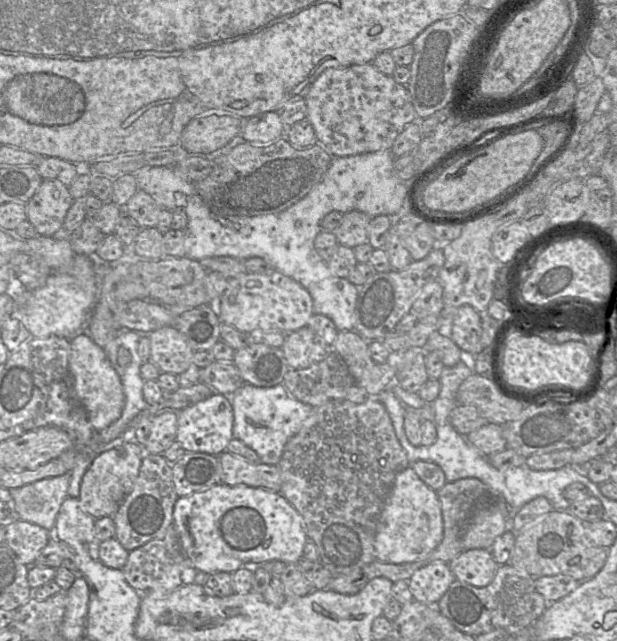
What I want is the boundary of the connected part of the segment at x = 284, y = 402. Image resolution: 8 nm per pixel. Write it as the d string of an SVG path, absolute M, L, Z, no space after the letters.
M244 384L231 396L234 414L233 438L252 448L264 464L277 465L287 442L293 437L314 409L292 397L282 384L256 387Z

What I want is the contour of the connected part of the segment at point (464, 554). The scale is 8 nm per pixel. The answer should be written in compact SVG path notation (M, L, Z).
M487 549L464 550L449 562L456 580L475 587L489 585L499 566Z

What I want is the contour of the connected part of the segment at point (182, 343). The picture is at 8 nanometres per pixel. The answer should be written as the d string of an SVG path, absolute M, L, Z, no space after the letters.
M165 326L148 334L150 342L149 362L155 364L161 373L179 375L192 366L195 351L189 346L184 335L174 326Z

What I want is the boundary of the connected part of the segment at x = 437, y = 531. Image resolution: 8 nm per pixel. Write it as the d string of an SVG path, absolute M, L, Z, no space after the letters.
M406 467L397 474L378 518L374 544L376 561L404 564L425 560L441 543L443 537L443 515L437 491L425 484L412 467Z

